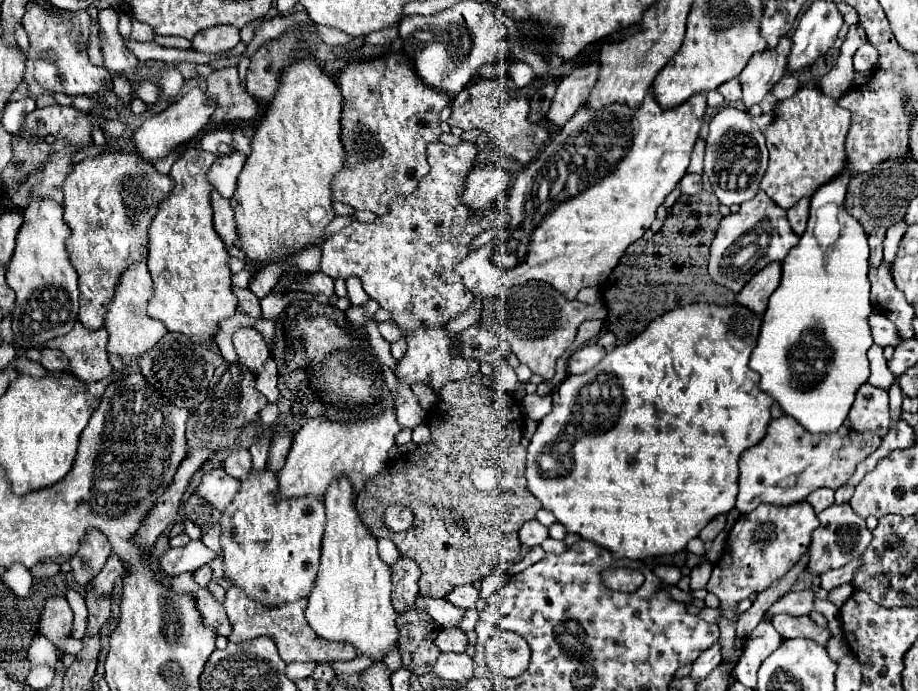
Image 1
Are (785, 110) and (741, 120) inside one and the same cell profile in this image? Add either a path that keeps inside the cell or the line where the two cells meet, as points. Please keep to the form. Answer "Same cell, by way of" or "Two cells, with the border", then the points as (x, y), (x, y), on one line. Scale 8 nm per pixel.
Two cells, with the border (759, 189), (760, 181), (764, 177), (769, 161), (769, 151), (765, 144), (762, 127), (770, 124), (770, 121), (773, 119), (772, 112)

